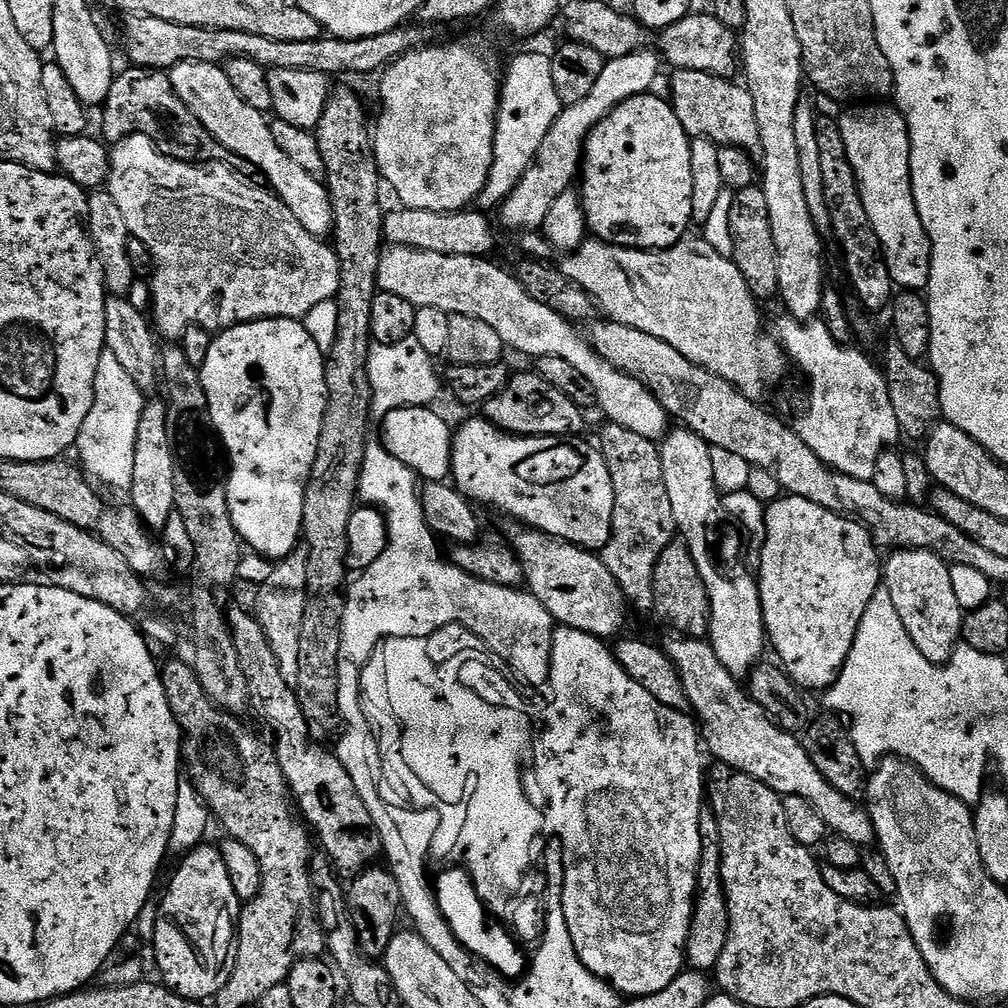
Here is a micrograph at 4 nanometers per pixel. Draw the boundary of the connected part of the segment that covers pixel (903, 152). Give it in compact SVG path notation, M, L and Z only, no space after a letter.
M856 102L843 111L838 116L842 142L846 142L846 154L860 187L862 206L866 206L866 218L870 218L874 234L878 234L893 285L900 290L927 289L932 243L914 202L910 170L912 143L905 113L888 102Z

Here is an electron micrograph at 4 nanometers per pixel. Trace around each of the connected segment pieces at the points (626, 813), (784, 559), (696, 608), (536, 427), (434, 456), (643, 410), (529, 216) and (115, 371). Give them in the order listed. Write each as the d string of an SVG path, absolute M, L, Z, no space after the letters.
M563 626L557 627L552 633L552 657L550 658L550 674L546 685L547 691L550 690L554 695L558 707L555 710L555 722L551 724L551 731L544 735L544 739L540 741L540 748L531 757L532 764L536 767L534 777L544 784L544 792L547 793L548 801L543 803L544 820L542 816L542 824L545 829L552 831L551 835L560 841L562 850L564 851L564 859L562 867L564 867L564 885L558 888L558 906L564 912L566 918L566 926L570 930L570 942L574 942L574 950L578 954L578 958L582 962L582 966L586 966L586 970L590 970L600 980L606 980L608 984L615 988L624 998L635 998L637 996L649 996L650 994L658 994L662 990L666 990L666 986L670 986L670 982L674 982L680 977L681 972L686 968L686 953L688 950L688 935L690 934L690 926L692 925L692 911L696 908L696 883L698 882L698 872L700 870L700 859L702 858L702 834L700 833L700 809L706 804L706 768L704 772L704 756L702 751L702 732L698 727L697 721L691 715L685 714L679 708L671 708L670 706L662 706L662 702L658 702L658 698L654 698L654 694L650 694L650 690L646 690L642 686L638 686L638 682L634 682L634 678L630 678L628 671L616 660L615 651L611 647L607 648L605 641L598 636L591 636L582 630L574 630Z
M781 497L765 507L766 538L758 552L766 640L801 689L827 690L840 677L862 614L882 586L882 556L872 533L859 520L839 516L806 498Z
M677 538L662 550L662 558L658 558L658 566L654 572L654 605L655 615L660 615L670 627L685 638L707 637L710 626L710 598L706 594L706 586L702 582L702 574L698 574L698 566L694 566L694 558L690 554L688 544Z
M535 370L520 372L511 377L508 385L482 406L483 415L491 424L518 436L558 436L576 438L586 428L586 416L581 405L571 400L562 390L550 386Z
M409 404L385 413L381 441L392 457L418 472L427 483L445 483L450 476L453 429L434 410Z
M394 244L385 247L380 253L380 273L376 275L376 282L379 291L398 294L398 298L406 298L406 302L416 308L437 308L449 316L469 316L486 322L486 326L498 330L498 338L502 338L505 349L512 351L513 348L524 356L532 356L531 358L566 358L566 362L570 362L570 366L574 366L590 382L595 403L611 423L626 426L628 430L642 434L642 438L647 440L659 441L669 431L670 417L648 385L643 384L639 376L627 376L623 370L599 356L591 343L585 337L584 340L580 337L580 332L576 329L579 327L573 321L550 310L550 306L542 306L542 302L530 298L530 294L526 294L526 290L511 271L507 272L490 261L491 259L483 256L447 256Z
M648 51L631 52L622 58L608 60L602 74L598 74L598 82L594 82L594 87L590 89L590 94L581 101L565 105L561 109L554 126L542 140L533 164L501 205L502 220L506 225L528 230L543 227L555 199L573 187L579 175L584 143L592 128L598 126L598 122L602 122L619 104L626 102L630 97L645 95L654 76L662 72L661 57L655 51Z
M105 350L98 362L98 374L94 382L94 402L86 422L82 422L80 437L74 445L80 451L79 463L93 481L101 480L112 488L131 489L134 478L135 444L138 442L139 420L146 403L145 393L126 374L126 366L118 362L112 352Z

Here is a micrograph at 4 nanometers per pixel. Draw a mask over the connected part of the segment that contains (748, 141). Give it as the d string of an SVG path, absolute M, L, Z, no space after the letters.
M676 70L670 77L670 103L689 137L701 136L713 140L717 146L740 148L749 154L759 153L758 114L754 114L754 98L743 83L732 84L736 82L702 70Z

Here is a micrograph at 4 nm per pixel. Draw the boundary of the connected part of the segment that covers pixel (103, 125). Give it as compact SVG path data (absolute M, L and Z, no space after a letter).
M128 66L124 73L117 75L110 86L110 94L102 105L104 117L100 120L100 128L104 131L103 139L108 142L125 140L143 132L146 136L159 137L160 123L172 112L172 120L180 124L180 144L190 151L196 152L204 143L209 143L208 131L200 124L200 119L188 108L182 107L180 99L172 89L172 78L167 71L159 68L141 68Z

